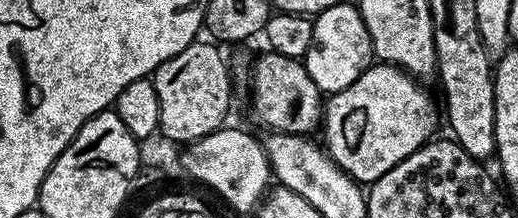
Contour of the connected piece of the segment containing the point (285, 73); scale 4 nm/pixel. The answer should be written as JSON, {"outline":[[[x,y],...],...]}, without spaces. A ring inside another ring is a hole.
{"outline":[[[271,49],[265,50],[265,55],[258,56],[256,64],[251,64],[251,83],[252,111],[262,126],[269,127],[269,132],[311,136],[312,130],[321,126],[326,99],[301,60],[282,57]]]}

